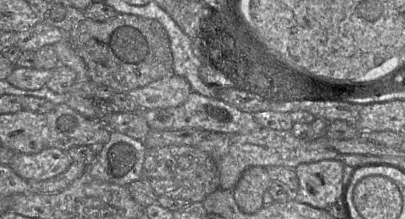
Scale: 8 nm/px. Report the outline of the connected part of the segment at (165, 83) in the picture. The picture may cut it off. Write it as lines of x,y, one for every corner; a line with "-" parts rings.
175,73
127,92
139,109
172,108
184,103
192,88
183,76

